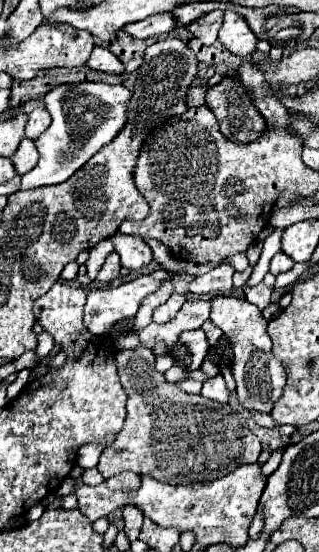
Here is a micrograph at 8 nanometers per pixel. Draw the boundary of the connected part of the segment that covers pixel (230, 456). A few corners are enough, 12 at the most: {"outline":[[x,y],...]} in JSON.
{"outline":[[119,350],[127,420],[103,478],[171,484],[259,460],[249,412],[185,394]]}

